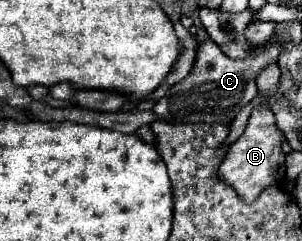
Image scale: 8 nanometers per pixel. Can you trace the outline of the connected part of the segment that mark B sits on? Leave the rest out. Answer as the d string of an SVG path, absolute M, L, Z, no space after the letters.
M265 104L257 106L249 116L241 138L229 146L217 172L219 180L235 188L243 202L253 202L267 186L281 184L285 180L285 154L281 152L281 140L283 136L275 126L273 112Z

